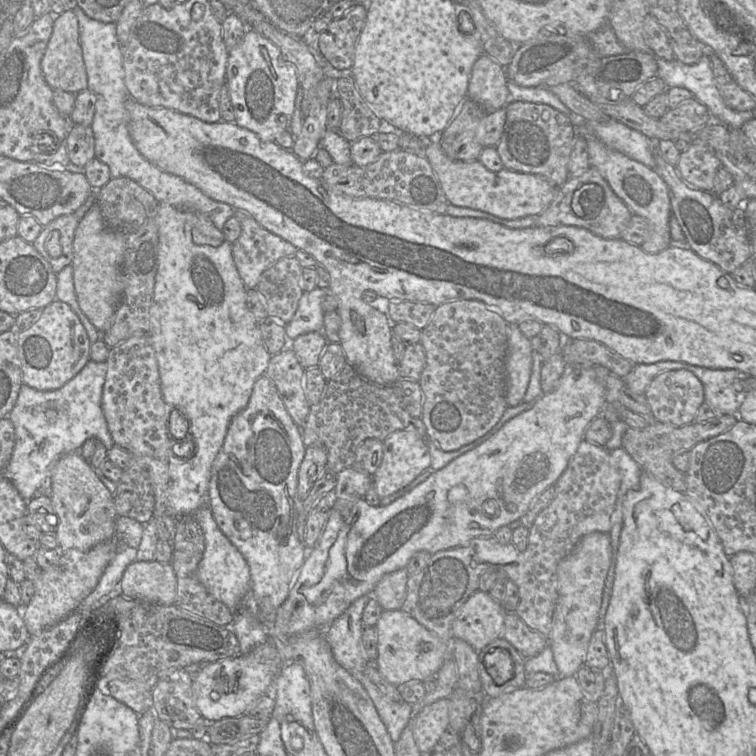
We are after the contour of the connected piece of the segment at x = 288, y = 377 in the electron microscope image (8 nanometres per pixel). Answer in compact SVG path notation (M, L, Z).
M287 347L271 356L265 371L288 414L300 429L310 412L304 387L305 372L306 369L299 363L293 350Z

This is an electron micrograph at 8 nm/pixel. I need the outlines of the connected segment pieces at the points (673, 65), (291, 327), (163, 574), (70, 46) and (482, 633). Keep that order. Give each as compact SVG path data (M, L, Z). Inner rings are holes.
M703 55L697 63L692 65L684 64L676 58L671 61L656 58L656 61L657 76L664 81L668 88L680 87L689 90L695 99L708 108L716 121L724 123L728 128L740 130L748 120L754 118L752 111L736 111L725 104L714 79L709 55Z
M316 287L304 292L292 319L286 324L285 333L289 341L308 332L321 332L324 328L322 302L329 290Z
M134 560L123 572L118 592L129 599L172 605L177 594L177 580L170 563Z
M66 10L60 15L55 15L52 35L42 58L41 68L46 82L52 89L60 89L74 94L88 89L79 23L73 10Z
M475 591L452 623L453 638L469 643L477 652L502 636L508 612L489 592Z

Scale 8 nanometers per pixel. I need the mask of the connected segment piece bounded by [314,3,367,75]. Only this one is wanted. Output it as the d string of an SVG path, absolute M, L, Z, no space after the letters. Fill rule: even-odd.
M356 4L315 37L314 46L334 70L351 75L356 44L366 16L367 5Z

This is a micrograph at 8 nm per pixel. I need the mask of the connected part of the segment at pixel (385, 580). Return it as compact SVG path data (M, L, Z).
M406 568L385 574L375 586L372 596L384 610L400 610L406 599Z

